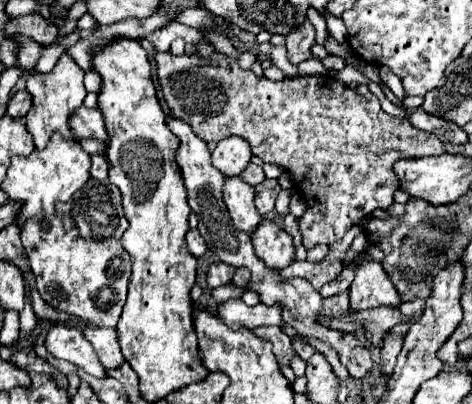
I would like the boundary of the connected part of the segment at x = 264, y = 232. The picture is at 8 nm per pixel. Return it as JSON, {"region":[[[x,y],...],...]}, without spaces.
{"region":[[[261,220],[251,240],[253,240],[255,254],[271,270],[283,270],[295,260],[293,238],[283,228],[279,228],[269,220]]]}

